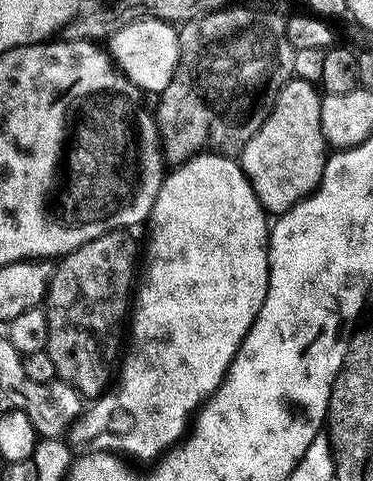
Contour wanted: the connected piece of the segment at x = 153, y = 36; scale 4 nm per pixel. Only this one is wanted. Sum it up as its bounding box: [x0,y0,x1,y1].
[107,18,180,93]

